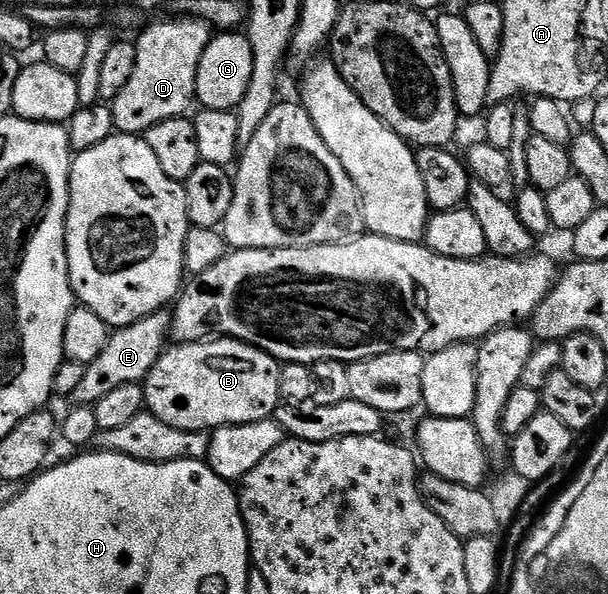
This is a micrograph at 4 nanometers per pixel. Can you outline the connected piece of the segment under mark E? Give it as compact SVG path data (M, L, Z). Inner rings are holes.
M163 308L155 314L148 315L144 320L136 320L136 324L117 327L111 333L108 344L104 344L104 352L100 352L96 360L86 363L82 383L77 386L76 392L72 395L73 405L93 406L103 396L108 396L108 392L121 388L123 384L145 383L156 360L162 355L163 350L167 349L168 339L171 337L171 317L171 311Z

